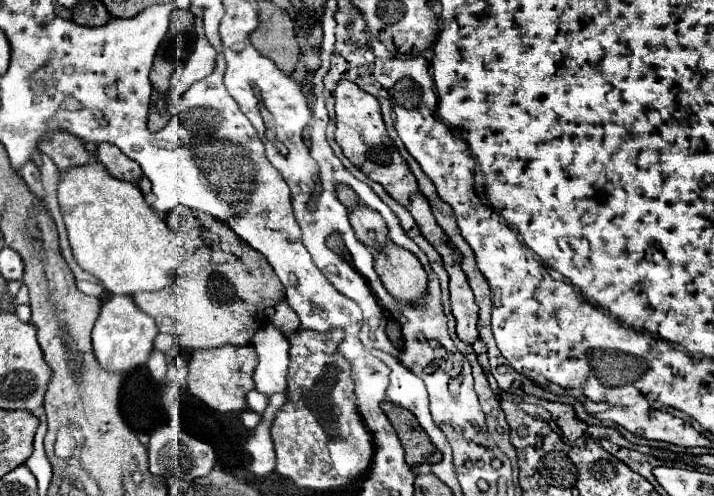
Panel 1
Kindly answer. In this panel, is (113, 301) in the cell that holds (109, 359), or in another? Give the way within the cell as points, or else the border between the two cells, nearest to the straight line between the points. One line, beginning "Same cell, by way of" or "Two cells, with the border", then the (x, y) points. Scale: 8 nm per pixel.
Same cell, by way of (100, 330)

